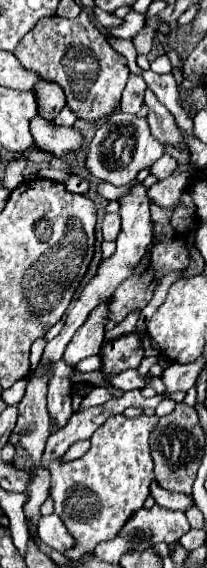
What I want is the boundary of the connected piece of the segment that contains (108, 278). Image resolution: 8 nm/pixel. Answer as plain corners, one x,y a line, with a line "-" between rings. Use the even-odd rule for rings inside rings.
139,184
139,186
135,186
135,188
131,190
131,194
127,194
127,196
121,200
121,210
119,210
119,214
121,214
121,224
123,224
123,228
121,228
121,236
117,238
117,250
115,250
113,256
103,258
103,262
99,264
99,270
97,270
95,278
83,288
79,300
67,310
63,330
47,344
47,348
45,348
45,352
43,352
43,358
45,358
45,360
57,360
59,356
63,356
63,352
65,352
69,340
73,338
75,330
87,320
89,312
95,310
105,298
109,298
109,296
115,292
115,288
135,272
135,268
139,266
141,258
145,256
147,246
149,246
151,240
153,240
153,220
151,220
149,200
147,200
145,190
147,190
147,188
145,188
143,184

